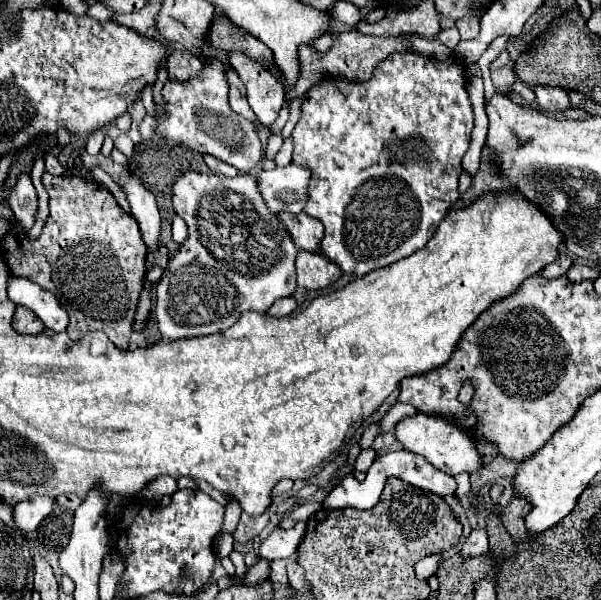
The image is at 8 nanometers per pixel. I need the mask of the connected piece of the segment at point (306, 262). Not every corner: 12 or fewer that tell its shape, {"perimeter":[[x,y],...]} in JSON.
{"perimeter":[[301,250],[295,260],[297,286],[331,286],[337,264],[319,252]]}

